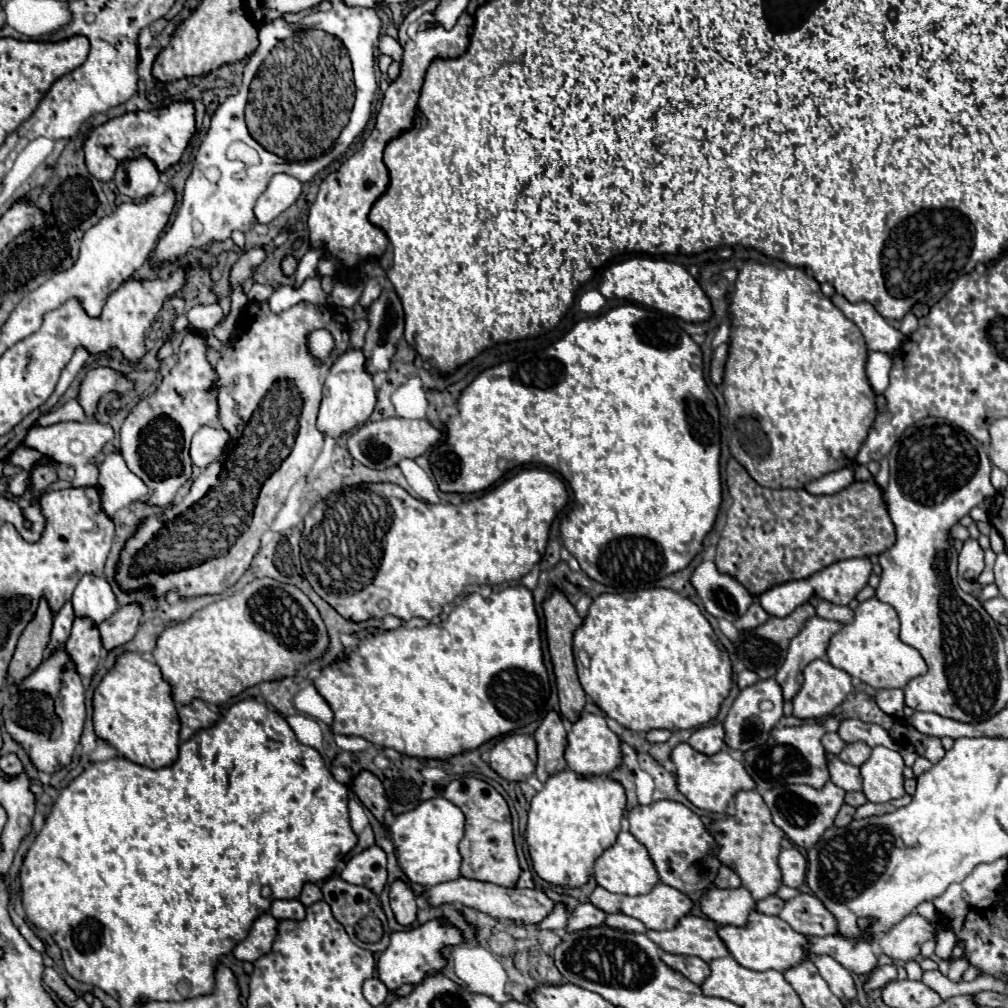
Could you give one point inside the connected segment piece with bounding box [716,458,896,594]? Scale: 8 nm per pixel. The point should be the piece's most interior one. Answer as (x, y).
(772, 536)

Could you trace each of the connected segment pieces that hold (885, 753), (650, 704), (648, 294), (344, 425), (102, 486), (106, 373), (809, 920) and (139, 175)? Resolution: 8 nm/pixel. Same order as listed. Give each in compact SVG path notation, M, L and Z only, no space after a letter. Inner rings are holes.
M884 746L872 748L872 756L860 766L862 792L870 802L890 802L904 796L904 760Z
M668 588L596 596L582 626L574 632L574 650L584 650L590 656L588 674L578 674L584 692L612 720L636 732L654 728L698 728L708 724L720 712L720 704L728 696L732 684L730 658L710 622L692 600Z
M634 255L622 262L612 262L602 272L598 292L604 298L622 298L622 300L638 302L638 304L662 310L666 314L678 316L686 322L704 322L712 314L708 296L702 292L700 284L688 274L688 270L676 262L668 262L660 257Z
M362 348L346 350L342 356L336 358L336 362L328 372L324 392L322 392L322 406L318 414L318 428L328 436L338 438L342 432L364 424L374 412L376 394L378 390L374 386L372 374L366 370L366 356Z
M110 452L106 458L98 464L100 476L98 476L98 492L102 500L102 510L112 518L116 510L128 506L130 502L136 502L148 494L148 488L144 482L134 476L120 452Z
M94 368L86 374L86 378L80 386L78 402L82 404L86 416L94 418L94 410L96 410L96 404L98 404L100 396L104 396L106 392L116 392L116 394L122 396L128 388L132 388L132 382L128 382L126 378L122 378L114 370Z
M798 894L788 900L780 912L780 918L792 926L792 930L804 936L830 936L836 934L836 920L824 908L824 904L810 894Z
M138 156L132 160L122 160L114 174L114 184L120 194L140 200L158 190L160 172L148 156Z

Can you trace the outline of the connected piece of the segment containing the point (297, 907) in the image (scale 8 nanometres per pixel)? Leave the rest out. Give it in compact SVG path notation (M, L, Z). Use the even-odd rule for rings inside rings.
M272 900L270 914L276 920L302 920L306 916L306 910L300 900Z

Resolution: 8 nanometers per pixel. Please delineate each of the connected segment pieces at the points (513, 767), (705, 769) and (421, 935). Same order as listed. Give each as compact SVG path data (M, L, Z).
M508 734L502 736L490 750L490 768L504 780L522 782L534 774L536 742L532 736Z
M680 742L672 754L670 760L676 766L676 786L678 790L698 808L710 810L710 812L724 812L728 806L728 800L738 792L738 790L752 790L756 788L754 780L748 776L740 760L734 760L726 750L704 756L702 752L696 752L688 742Z
M430 920L418 928L396 932L390 938L390 946L378 958L378 978L388 986L388 990L398 990L402 984L418 984L428 972L438 972L444 968L446 960L440 956L442 946L454 946L460 942L460 932L444 920Z

